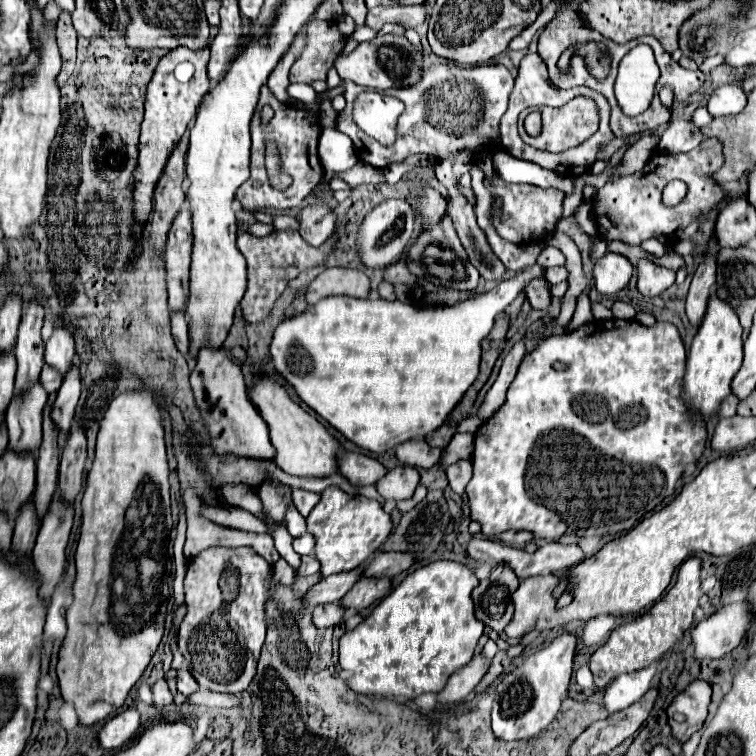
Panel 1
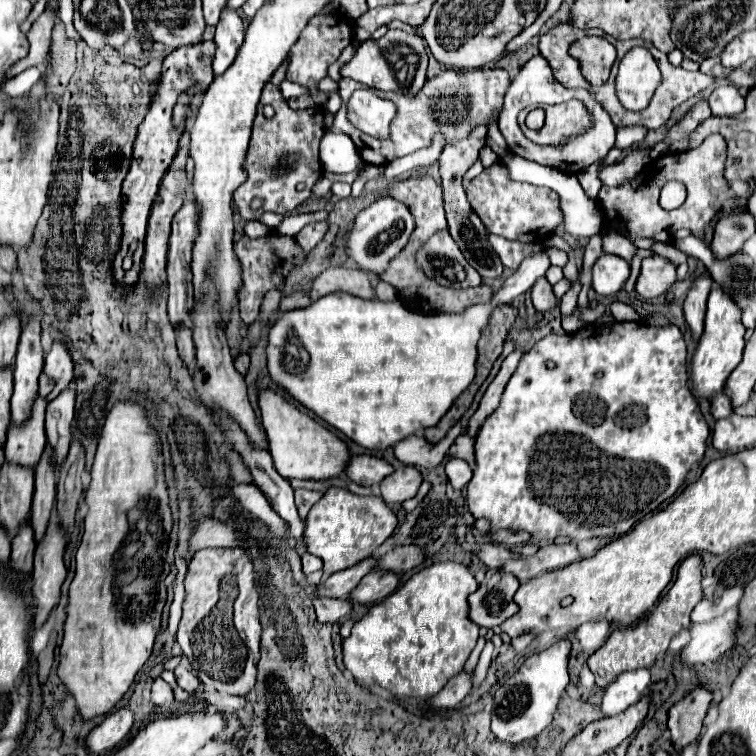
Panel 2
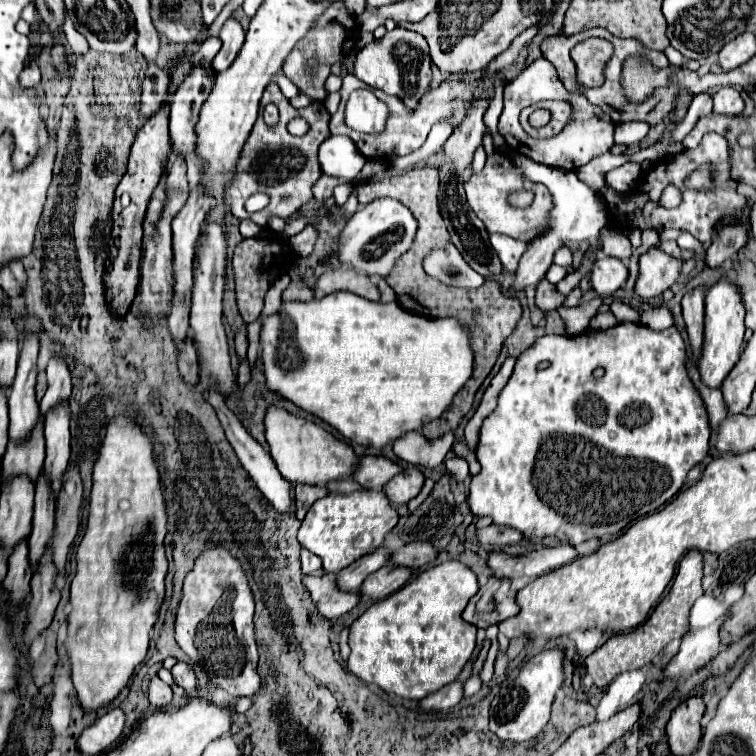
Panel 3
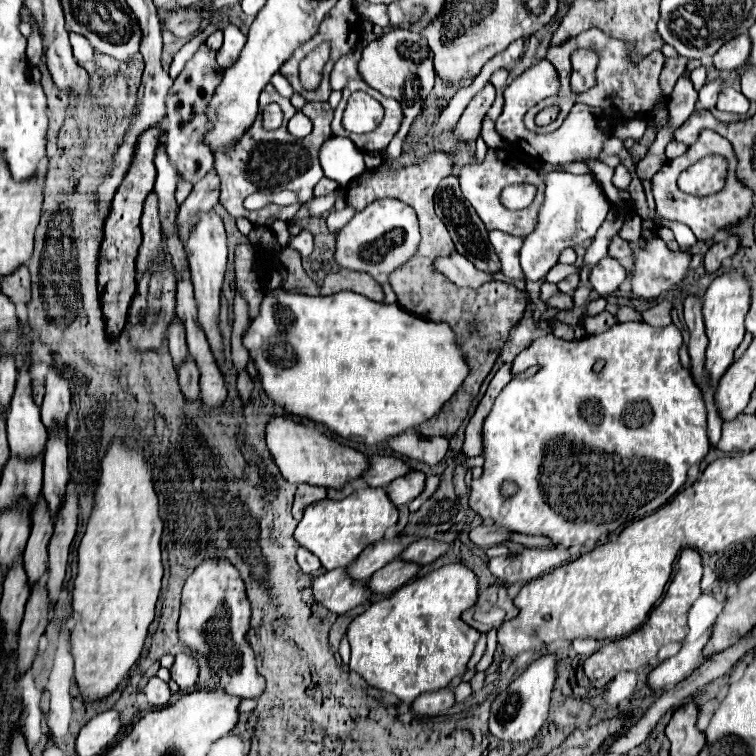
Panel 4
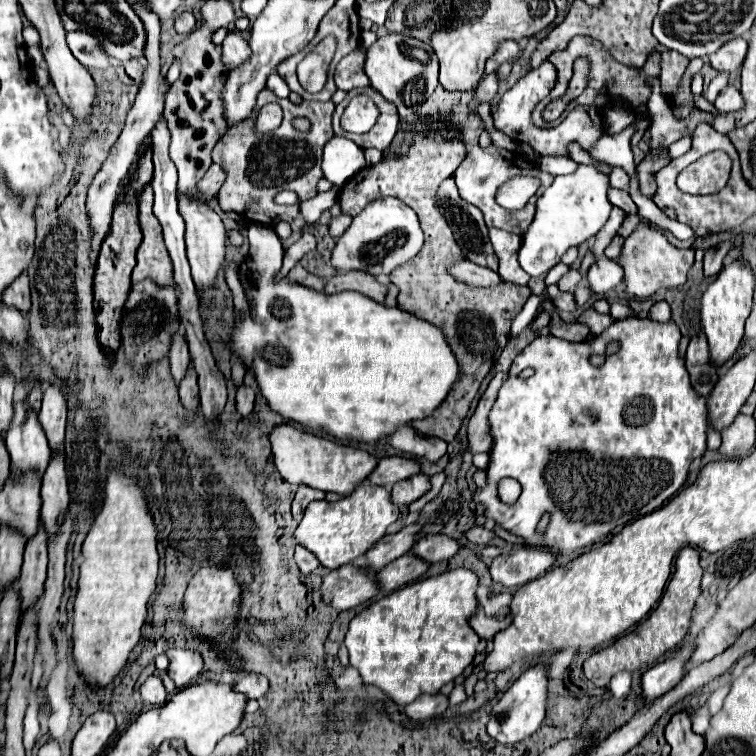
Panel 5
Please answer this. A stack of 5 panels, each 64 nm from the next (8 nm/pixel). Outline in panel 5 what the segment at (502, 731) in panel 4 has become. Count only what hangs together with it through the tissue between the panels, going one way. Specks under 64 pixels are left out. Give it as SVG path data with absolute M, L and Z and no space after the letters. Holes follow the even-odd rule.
M540 664L540 666L534 666L530 670L526 670L506 692L504 696L500 698L500 702L492 708L490 712L490 722L488 722L488 734L498 742L498 744L504 744L504 746L512 746L524 738L528 738L530 734L534 734L544 716L546 716L546 684L548 684L548 678L546 678L546 666Z

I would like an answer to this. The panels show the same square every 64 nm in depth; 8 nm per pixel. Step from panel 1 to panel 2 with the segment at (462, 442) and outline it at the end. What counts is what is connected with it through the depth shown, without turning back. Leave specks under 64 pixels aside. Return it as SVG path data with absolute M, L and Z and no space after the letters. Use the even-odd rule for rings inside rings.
M462 434L456 438L456 442L448 450L450 458L462 458L470 466L474 466L474 440L468 434Z

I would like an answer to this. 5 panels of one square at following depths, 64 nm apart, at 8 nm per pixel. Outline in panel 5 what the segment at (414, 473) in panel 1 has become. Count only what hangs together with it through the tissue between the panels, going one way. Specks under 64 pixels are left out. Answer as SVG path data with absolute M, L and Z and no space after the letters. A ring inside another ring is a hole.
M418 474L418 478L408 478L406 482L396 482L392 488L392 502L398 506L408 506L430 490L430 476Z

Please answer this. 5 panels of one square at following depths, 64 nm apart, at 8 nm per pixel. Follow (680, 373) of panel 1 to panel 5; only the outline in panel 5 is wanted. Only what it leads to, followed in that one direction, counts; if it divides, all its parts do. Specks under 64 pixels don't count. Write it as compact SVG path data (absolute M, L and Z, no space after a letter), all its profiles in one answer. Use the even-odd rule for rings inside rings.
M626 318L626 320L614 322L614 326L606 328L600 336L586 340L586 342L568 342L568 340L562 340L556 336L538 336L530 346L526 346L522 350L522 354L518 354L516 360L512 362L508 378L502 384L498 398L496 398L496 404L490 412L490 434L492 434L494 442L492 442L490 462L488 462L488 470L486 470L488 482L486 482L486 488L478 488L474 494L474 502L482 502L486 506L486 518L496 520L496 524L500 524L504 530L526 540L528 546L544 546L544 548L550 548L554 552L568 552L568 550L584 548L584 546L592 544L596 538L610 534L616 526L624 526L624 524L636 520L638 516L650 514L650 512L658 510L660 506L664 506L664 502L668 498L672 498L674 492L684 484L692 460L706 452L706 398L698 398L698 394L694 394L694 390L690 386L690 378L688 378L684 360L678 356L680 338L682 338L682 334L672 320L670 322L654 322L654 320ZM610 340L620 340L622 346L616 354L606 356L606 346ZM590 354L606 356L606 362L602 366L592 366L588 360ZM524 368L534 368L534 374L530 378L520 378L520 372ZM502 478L514 478L522 486L522 494L520 494L518 502L512 506L500 502L500 498L498 498L496 488L498 488L498 482ZM544 512L550 512L550 524L548 524L546 534L540 536L540 534L536 534L536 526L538 526Z

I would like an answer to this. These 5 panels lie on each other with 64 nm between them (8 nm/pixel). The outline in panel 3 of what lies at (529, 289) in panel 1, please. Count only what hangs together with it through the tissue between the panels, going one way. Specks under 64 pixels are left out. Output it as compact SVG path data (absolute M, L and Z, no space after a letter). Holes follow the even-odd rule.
M542 280L538 284L538 290L536 290L536 306L540 310L544 310L544 312L556 310L556 308L560 308L564 304L564 300L566 298L562 294L558 294L556 292L556 286L550 286L550 282Z

